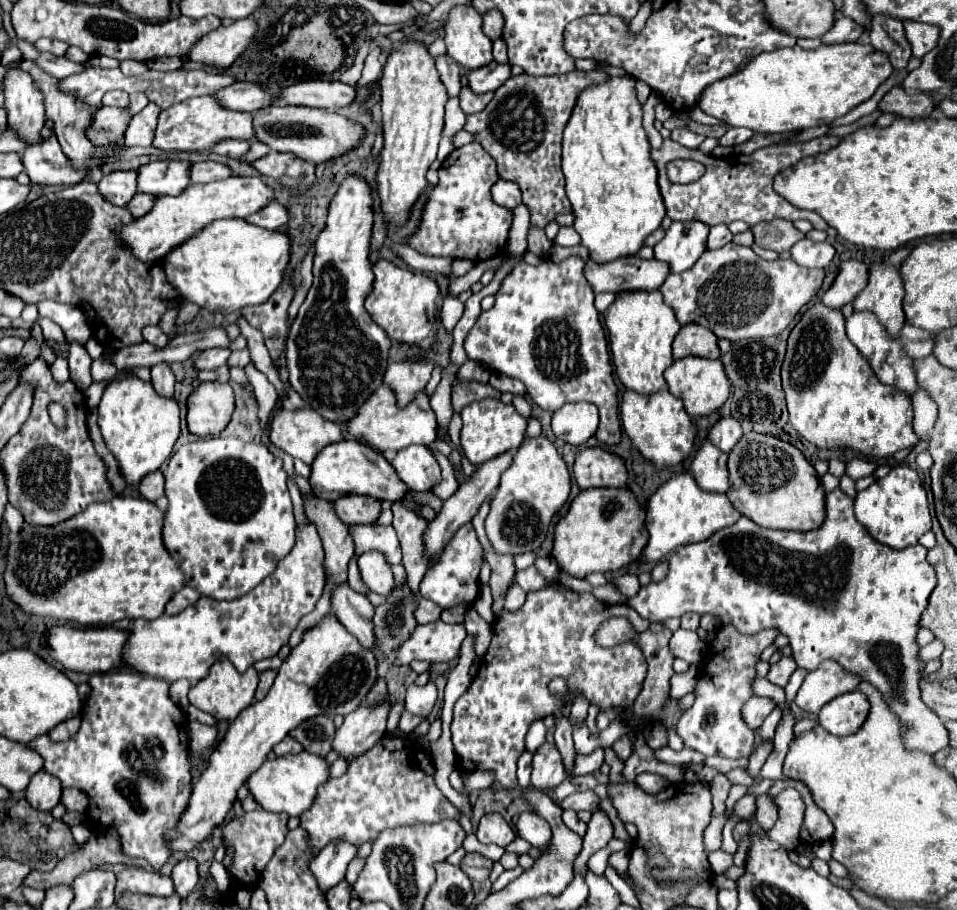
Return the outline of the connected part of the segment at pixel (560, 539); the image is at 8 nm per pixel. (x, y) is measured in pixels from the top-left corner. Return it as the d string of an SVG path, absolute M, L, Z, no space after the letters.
M586 489L580 491L568 507L568 513L560 517L554 527L552 559L558 567L576 577L584 579L590 573L614 573L630 565L630 543L632 561L636 561L648 541L644 529L644 507L636 501L628 489Z

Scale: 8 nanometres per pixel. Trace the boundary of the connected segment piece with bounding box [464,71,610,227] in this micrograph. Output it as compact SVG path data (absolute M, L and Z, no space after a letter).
M576 71L568 77L510 77L494 91L494 99L484 113L468 115L466 131L496 159L498 175L518 183L522 203L532 213L532 225L546 227L556 213L570 213L570 201L564 193L564 173L560 167L562 157L562 131L576 107L578 95L598 83L606 83L606 71Z

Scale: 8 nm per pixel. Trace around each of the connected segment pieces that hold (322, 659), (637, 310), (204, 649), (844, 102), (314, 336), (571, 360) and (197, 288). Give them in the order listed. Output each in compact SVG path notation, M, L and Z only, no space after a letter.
M332 613L306 631L300 645L290 651L288 659L278 669L274 685L266 697L252 703L230 723L222 743L210 755L206 771L194 783L192 797L180 825L176 831L168 833L172 839L172 849L190 851L194 845L202 843L210 831L224 821L236 799L238 787L244 785L250 773L264 763L272 747L280 743L288 731L296 729L300 721L318 715L336 717L352 713L366 699L376 679L376 655L370 649L364 649Z
M618 293L616 301L608 307L606 327L612 363L622 385L642 395L658 393L666 385L662 373L674 363L672 341L680 331L680 323L672 309L664 305L662 293Z
M308 519L308 523L304 527L296 529L296 543L292 547L292 551L288 553L288 557L280 559L276 563L274 573L264 579L256 589L252 589L252 593L246 593L244 597L232 599L232 601L216 601L212 597L200 597L196 601L194 607L184 609L184 613L178 615L160 615L158 619L136 619L130 639L124 645L124 661L134 667L140 673L146 673L150 677L156 679L164 679L164 681L178 681L178 679L188 679L192 683L204 679L210 671L210 667L220 659L226 657L240 673L246 671L248 667L252 667L256 661L268 659L268 657L276 657L280 647L288 643L290 633L296 629L298 621L308 615L316 601L322 595L324 589L324 547L322 547L322 539L318 535L316 525Z
M834 43L820 45L818 49L778 49L772 53L760 53L742 71L724 81L712 83L706 93L702 93L698 107L708 115L726 121L730 127L746 127L756 133L786 133L792 129L808 129L816 125L828 125L834 119L846 115L856 105L864 103L874 95L880 83L892 75L892 65L886 53L872 49L872 45L862 43Z
M348 177L340 185L336 197L332 199L326 227L316 239L316 255L312 267L314 283L298 311L298 317L292 323L286 349L292 389L302 397L302 401L310 409L318 411L328 421L336 421L342 429L350 419L356 417L358 409L384 381L384 373L388 367L388 351L392 347L390 337L370 319L364 307L364 299L372 291L374 283L374 273L368 259L370 231L372 231L370 207L372 207L370 187L360 177Z
M570 255L560 263L552 263L550 259L542 259L538 265L518 263L502 279L494 307L480 313L476 325L464 341L464 349L468 359L482 363L490 371L522 381L532 401L546 411L556 411L568 401L594 403L600 413L600 425L594 437L606 445L616 445L622 435L618 421L618 389L612 377L606 335L594 307L594 291L584 277L584 265L586 263L578 255Z
M220 219L212 221L192 241L178 245L164 259L164 271L184 299L226 315L270 299L284 279L290 261L290 243L292 237L288 231L270 231L246 219Z

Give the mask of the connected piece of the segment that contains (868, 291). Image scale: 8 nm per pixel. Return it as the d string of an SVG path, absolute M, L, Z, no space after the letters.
M874 263L870 269L868 285L860 297L856 297L852 307L854 311L874 313L890 337L900 337L900 329L904 327L902 299L904 287L898 267Z

